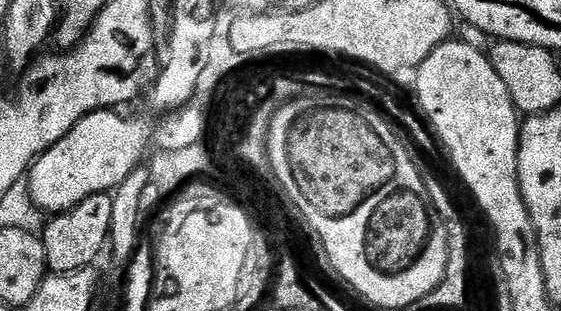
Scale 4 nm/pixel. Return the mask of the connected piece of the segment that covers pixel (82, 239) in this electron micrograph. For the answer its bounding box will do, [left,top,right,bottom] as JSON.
[41,192,113,275]

